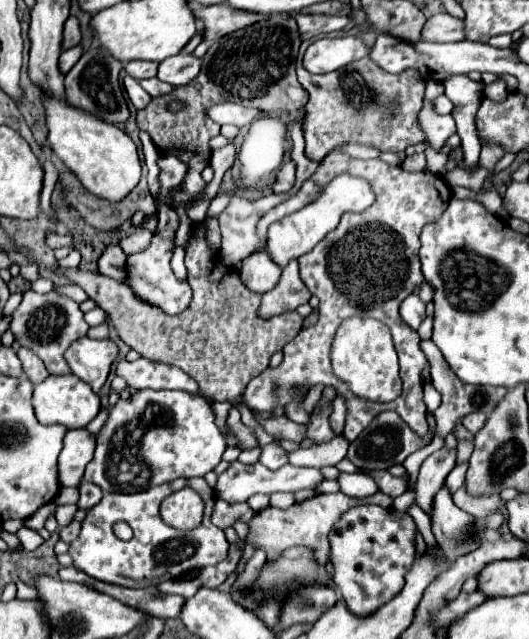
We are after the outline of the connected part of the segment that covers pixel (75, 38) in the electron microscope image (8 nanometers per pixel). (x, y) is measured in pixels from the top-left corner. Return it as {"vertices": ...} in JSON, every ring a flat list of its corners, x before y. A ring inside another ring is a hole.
{"vertices":[[69,16,65,22,65,32,63,32,63,42,61,48,67,50,71,46,77,46,81,40,81,30,79,30,79,22,75,16]]}

